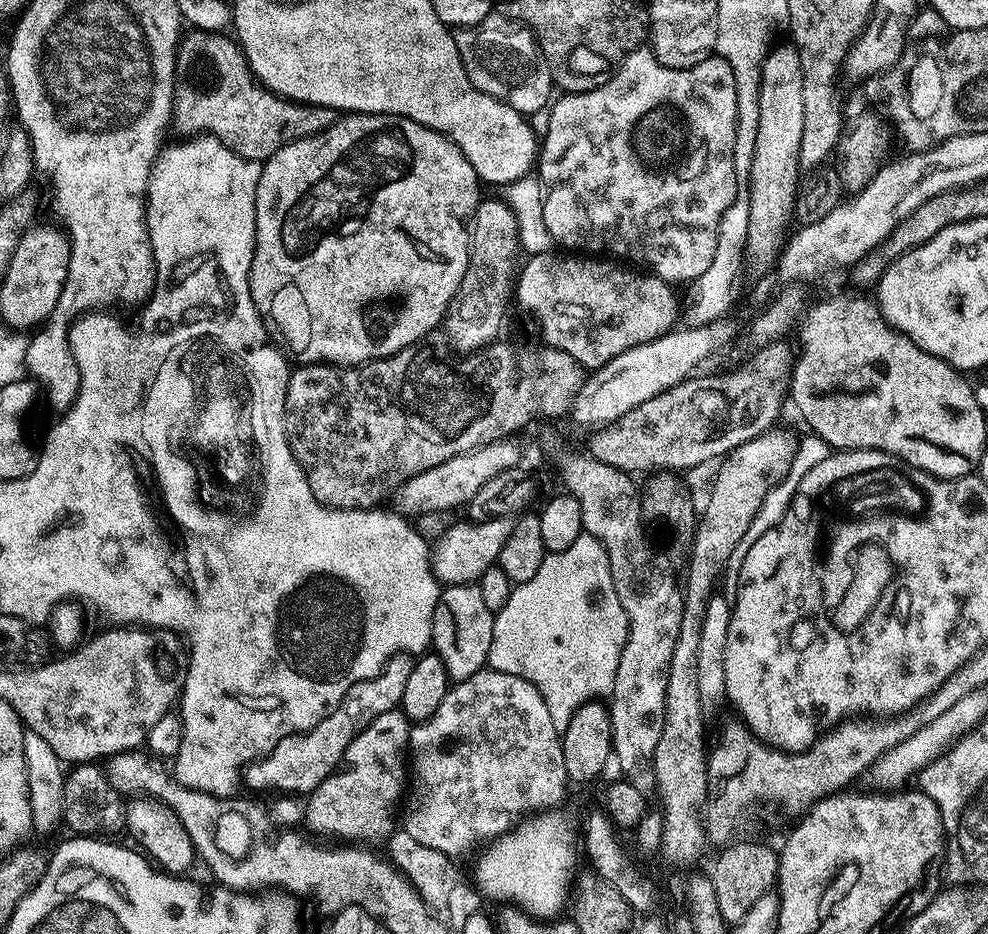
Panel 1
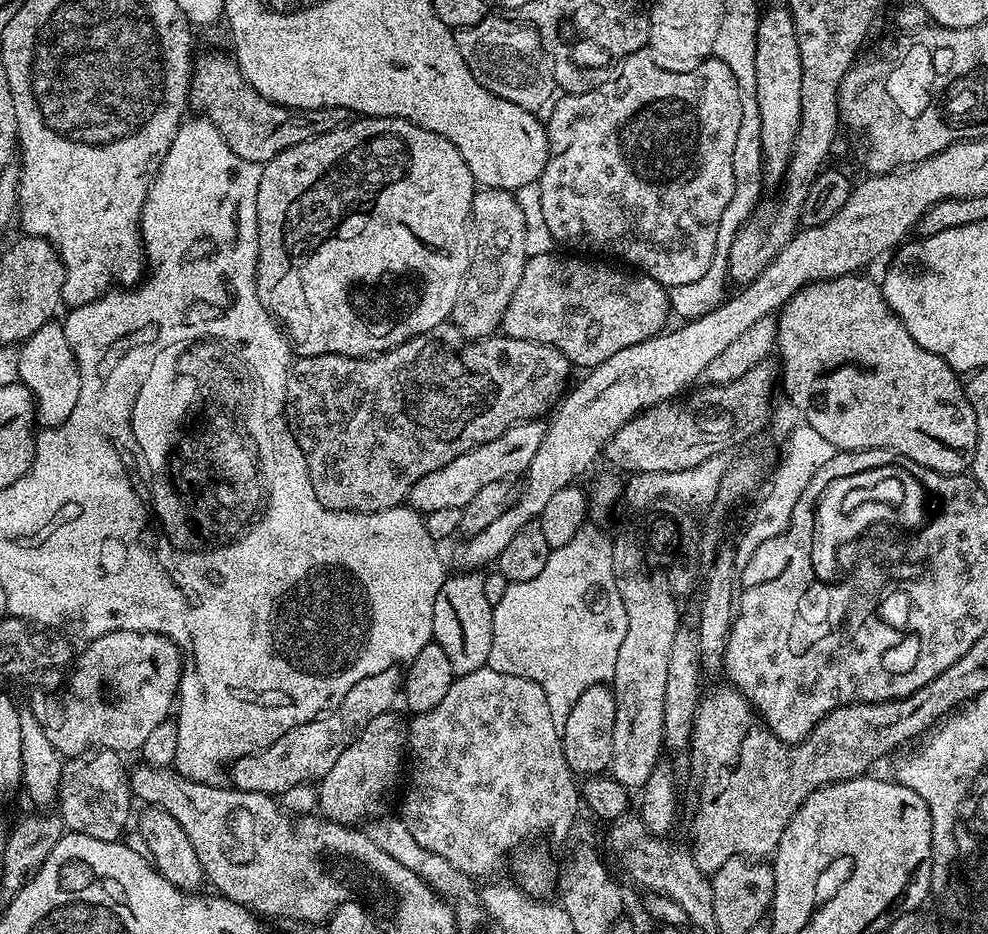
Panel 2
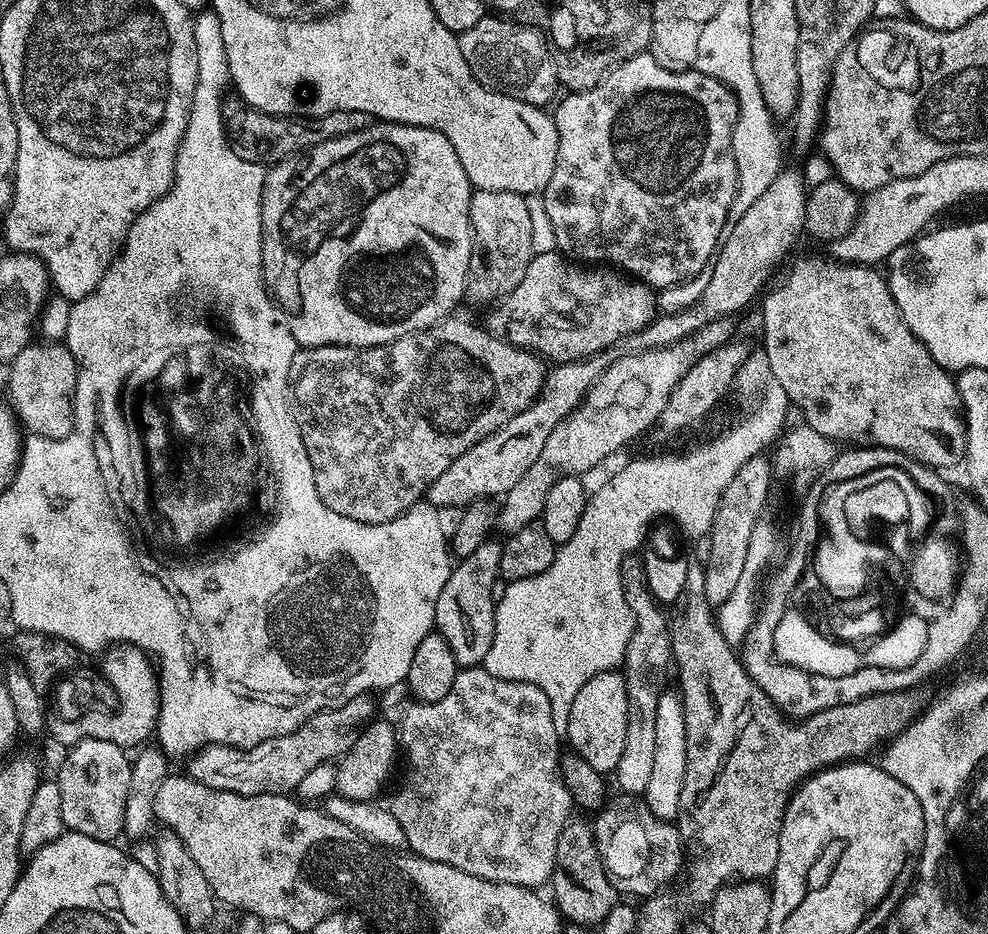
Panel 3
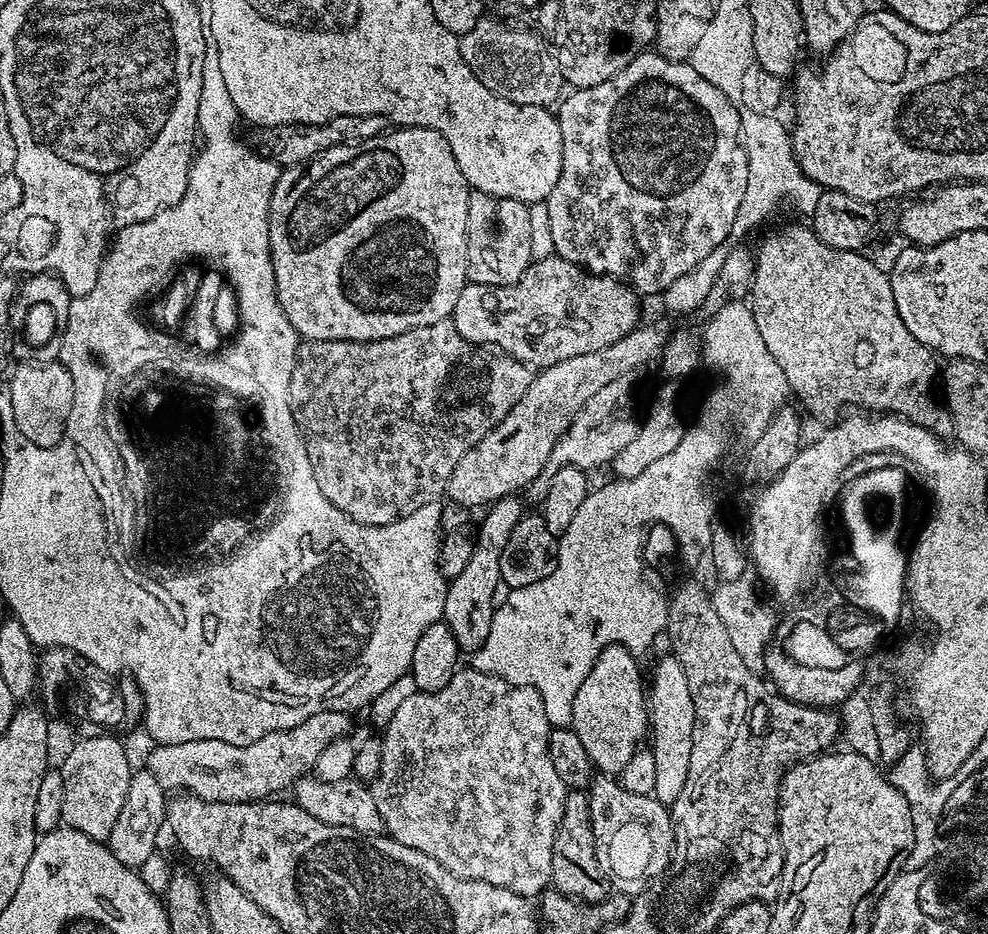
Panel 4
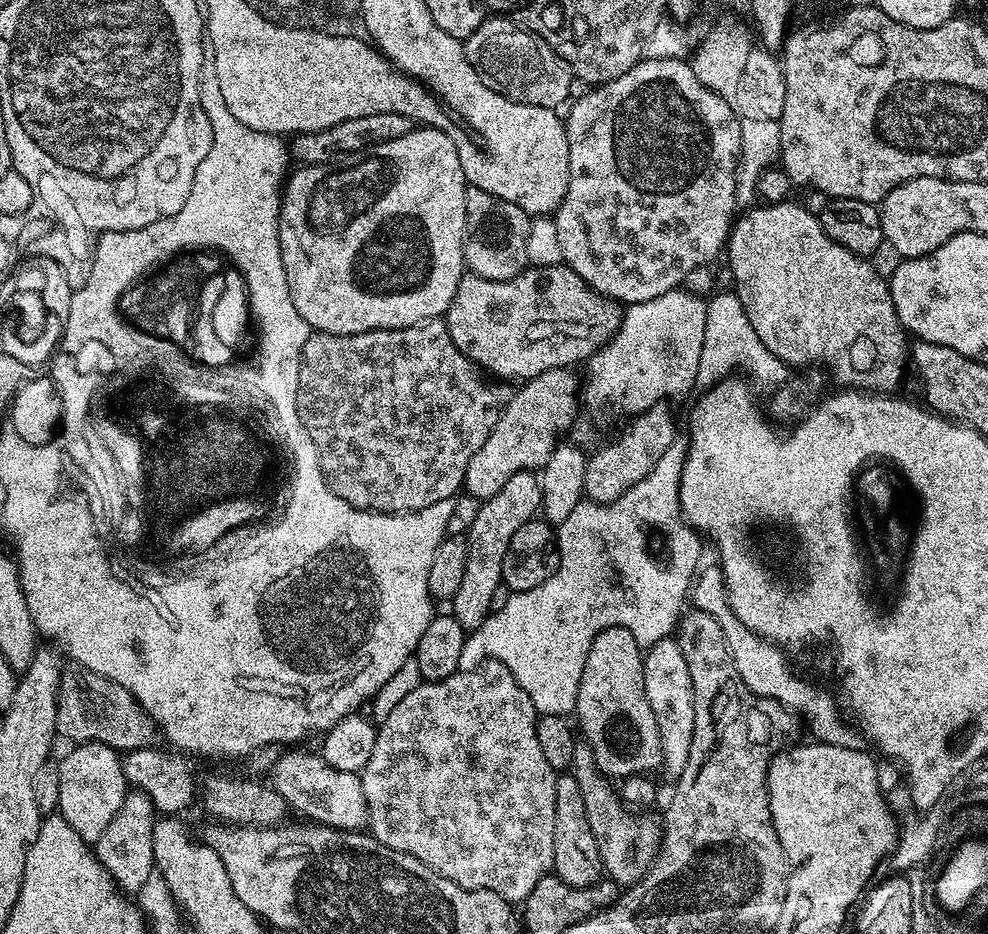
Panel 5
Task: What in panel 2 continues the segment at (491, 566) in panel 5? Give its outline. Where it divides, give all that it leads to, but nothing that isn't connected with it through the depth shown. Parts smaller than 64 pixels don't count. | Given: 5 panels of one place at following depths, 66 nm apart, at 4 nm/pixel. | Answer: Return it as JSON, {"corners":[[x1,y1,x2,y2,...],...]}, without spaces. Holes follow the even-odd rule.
{"corners":[[460,570,449,575,434,598,432,639,450,658,456,676,465,676,485,667,490,658,493,606,486,602,484,576,476,570]]}

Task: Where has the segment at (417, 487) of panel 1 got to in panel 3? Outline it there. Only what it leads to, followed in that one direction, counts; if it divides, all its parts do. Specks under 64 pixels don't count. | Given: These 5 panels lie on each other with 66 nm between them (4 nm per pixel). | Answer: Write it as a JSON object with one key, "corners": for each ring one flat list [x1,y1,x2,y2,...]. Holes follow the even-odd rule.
{"corners":[[611,351,599,352,593,356,585,356,583,360,565,360,557,363,556,368,547,373,540,395,522,414,510,418,506,426,494,430,482,442,470,446,466,454,454,458,450,467,441,474,426,493,427,503,437,509,456,506,467,508,475,500,500,498,505,492,521,480,534,466,538,454,542,454,542,446,546,446,546,438,550,438,554,426,566,419,570,413,584,401,584,396,597,380,612,365,614,359]]}

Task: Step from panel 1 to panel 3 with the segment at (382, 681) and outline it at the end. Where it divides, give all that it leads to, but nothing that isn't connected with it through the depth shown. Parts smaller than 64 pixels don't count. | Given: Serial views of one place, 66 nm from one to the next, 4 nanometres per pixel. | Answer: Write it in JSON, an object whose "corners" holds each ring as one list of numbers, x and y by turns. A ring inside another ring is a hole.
{"corners":[[371,695,355,696,337,708,315,712,290,734,270,738,253,748,231,748,208,744,187,757,187,775,214,790,253,796,273,792,279,796,295,793,296,787,316,766,335,761,354,746,364,726,377,715,378,704]]}

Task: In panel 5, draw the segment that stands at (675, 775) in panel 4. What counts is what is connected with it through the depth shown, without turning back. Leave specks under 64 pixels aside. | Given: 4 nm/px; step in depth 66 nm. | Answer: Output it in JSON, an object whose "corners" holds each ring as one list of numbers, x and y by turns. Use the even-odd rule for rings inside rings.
{"corners":[[668,637,647,649,644,656,643,684,658,727,660,752,663,754,661,767,669,775,669,779,675,780,686,768,694,732,693,683,690,682,690,672,679,641]]}

